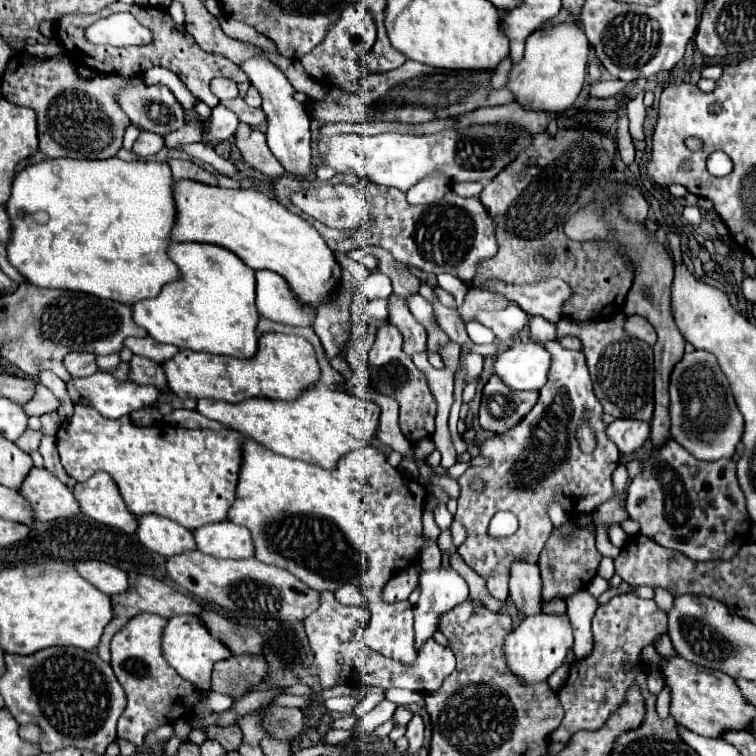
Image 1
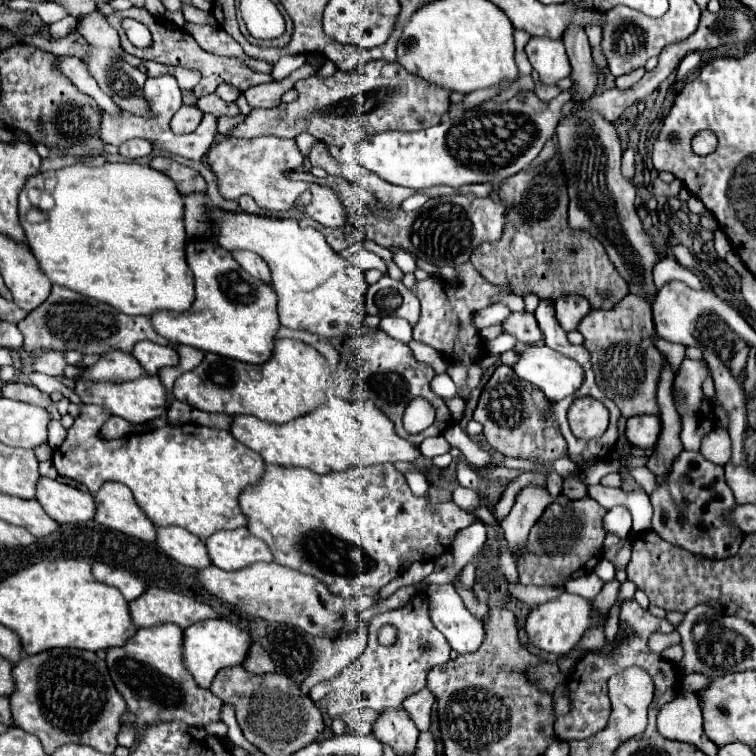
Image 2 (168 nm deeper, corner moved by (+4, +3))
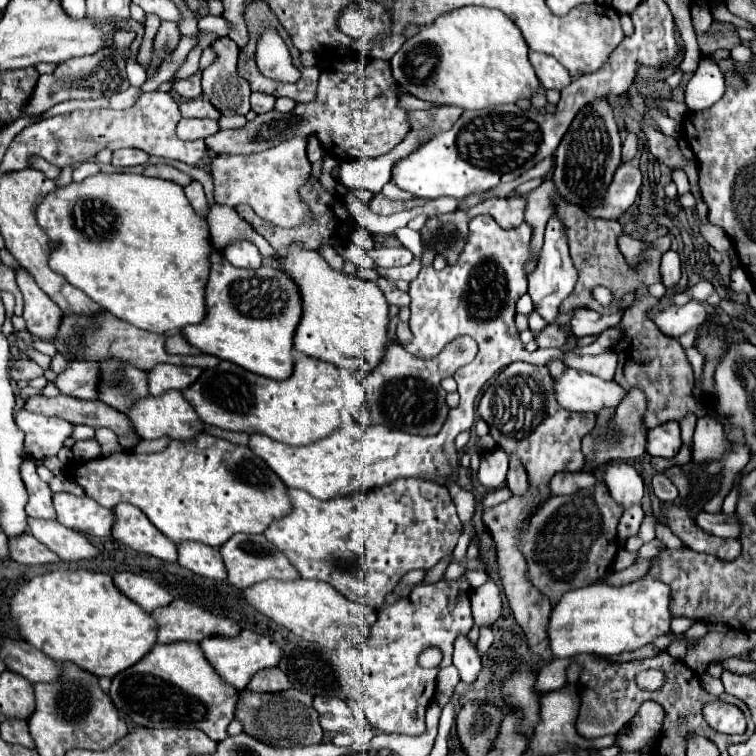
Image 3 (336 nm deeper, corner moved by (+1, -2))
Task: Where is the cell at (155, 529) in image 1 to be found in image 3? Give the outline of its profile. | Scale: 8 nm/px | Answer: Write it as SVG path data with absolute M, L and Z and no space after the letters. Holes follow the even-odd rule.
M183 541L177 545L177 563L197 575L209 577L209 579L227 579L227 569L221 561L219 549L213 549L209 545L201 545L197 541Z

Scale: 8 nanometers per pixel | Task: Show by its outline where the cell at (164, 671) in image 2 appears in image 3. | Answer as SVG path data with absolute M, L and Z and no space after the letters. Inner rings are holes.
M155 643L153 649L129 669L111 679L111 699L119 711L125 711L133 723L143 727L189 727L205 731L213 741L227 737L227 725L233 719L237 691L223 683L207 663L197 643Z

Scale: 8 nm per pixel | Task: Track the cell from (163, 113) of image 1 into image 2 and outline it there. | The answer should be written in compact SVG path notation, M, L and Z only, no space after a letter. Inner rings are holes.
M90 12L90 14L86 14L86 16L82 16L78 20L76 30L90 44L90 52L88 52L88 56L82 56L82 62L86 64L86 68L90 70L90 74L94 76L94 80L98 82L98 86L102 88L102 92L106 92L122 110L128 110L128 112L138 114L138 116L142 116L144 112L148 112L148 104L146 104L146 100L142 96L146 74L140 72L138 68L130 66L128 62L122 62L120 36L106 22L106 18L100 12Z

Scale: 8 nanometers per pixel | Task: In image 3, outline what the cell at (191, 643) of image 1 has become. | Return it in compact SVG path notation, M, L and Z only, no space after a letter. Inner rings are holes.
M247 629L241 631L237 637L205 637L203 641L199 641L199 645L201 645L207 661L211 663L211 667L217 671L217 675L223 677L223 681L227 685L233 685L237 691L247 687L253 673L257 673L259 669L277 665L279 657L281 657L281 647L275 641L271 641L265 635L247 631Z

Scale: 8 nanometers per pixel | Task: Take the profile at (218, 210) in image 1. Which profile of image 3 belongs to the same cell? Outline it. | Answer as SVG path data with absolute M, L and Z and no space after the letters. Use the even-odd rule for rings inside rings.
M299 241L279 251L273 265L291 277L301 295L303 315L293 337L295 351L349 371L371 373L383 357L389 323L389 307L377 283L331 269L317 251L303 247Z

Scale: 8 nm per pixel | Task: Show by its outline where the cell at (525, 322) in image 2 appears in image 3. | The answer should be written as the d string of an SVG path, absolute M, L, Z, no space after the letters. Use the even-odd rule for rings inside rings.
M547 325L545 329L533 333L533 337L539 347L563 347L567 343L567 337L563 337L563 331L555 329L555 325Z

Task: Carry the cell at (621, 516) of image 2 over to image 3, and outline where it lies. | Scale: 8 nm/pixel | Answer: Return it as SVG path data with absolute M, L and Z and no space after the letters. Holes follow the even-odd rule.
M625 461L609 463L599 469L599 475L601 475L603 483L609 487L611 497L623 509L629 509L629 507L641 503L645 485L643 485L641 475L637 473L637 469L631 463L625 463Z

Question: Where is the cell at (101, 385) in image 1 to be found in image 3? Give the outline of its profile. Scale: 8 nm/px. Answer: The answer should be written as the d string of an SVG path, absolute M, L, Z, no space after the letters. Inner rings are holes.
M175 389L159 395L159 397L141 397L139 401L135 401L135 405L127 411L129 421L133 423L135 431L139 433L141 439L157 439L161 435L167 435L171 439L181 439L181 441L189 441L191 437L195 437L197 433L203 433L203 423L197 417L197 413L191 409L191 405L183 399L183 395Z

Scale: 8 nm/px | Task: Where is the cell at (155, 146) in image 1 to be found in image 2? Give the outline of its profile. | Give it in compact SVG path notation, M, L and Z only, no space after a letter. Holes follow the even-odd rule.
M134 138L134 140L126 140L124 144L120 144L118 152L120 152L120 156L124 156L124 158L136 160L136 158L148 156L148 154L152 152L152 144L150 144L150 142L146 142L146 140Z

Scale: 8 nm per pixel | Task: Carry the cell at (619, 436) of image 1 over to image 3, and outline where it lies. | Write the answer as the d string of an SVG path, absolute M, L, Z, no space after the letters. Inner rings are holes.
M669 421L647 431L647 453L671 459L681 447L679 423Z

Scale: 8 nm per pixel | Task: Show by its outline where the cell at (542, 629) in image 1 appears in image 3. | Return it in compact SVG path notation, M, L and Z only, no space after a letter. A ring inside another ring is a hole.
M641 577L629 585L623 587L609 587L603 583L587 585L583 589L573 589L571 593L565 593L561 601L553 607L549 625L547 625L547 637L553 657L569 659L583 653L593 655L619 655L623 651L635 651L643 645L647 645L653 637L665 635L669 631L671 613L667 609L669 605L669 589L661 581L653 581L649 577Z

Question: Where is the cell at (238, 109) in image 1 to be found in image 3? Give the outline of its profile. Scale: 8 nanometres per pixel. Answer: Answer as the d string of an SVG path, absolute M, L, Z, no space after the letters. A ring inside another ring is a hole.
M199 97L199 99L191 99L191 101L183 101L179 105L181 115L185 117L207 117L207 119L221 119L221 113L211 105L211 101Z

